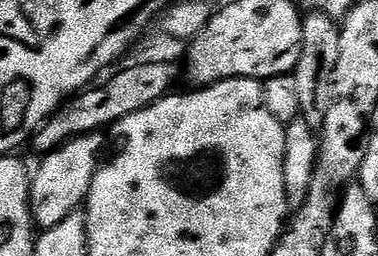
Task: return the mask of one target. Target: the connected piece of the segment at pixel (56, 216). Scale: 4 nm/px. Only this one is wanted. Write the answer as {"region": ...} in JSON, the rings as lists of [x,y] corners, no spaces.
{"region":[[[99,132],[74,138],[39,161],[42,163],[38,171],[33,171],[30,180],[30,217],[39,231],[56,228],[56,224],[60,224],[85,203],[92,188],[92,180],[104,162],[102,149],[106,146],[106,136]]]}

